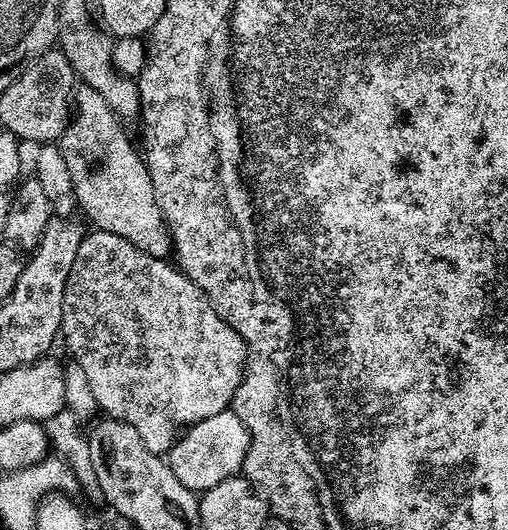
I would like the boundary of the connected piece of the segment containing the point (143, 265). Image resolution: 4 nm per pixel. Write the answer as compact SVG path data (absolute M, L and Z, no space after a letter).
M88 232L81 247L77 247L77 259L73 259L73 271L69 271L69 279L65 283L61 341L67 344L70 356L79 364L81 371L85 371L85 379L89 379L93 399L97 399L100 410L121 423L129 423L129 427L134 427L137 435L141 435L145 447L160 455L166 454L175 444L175 429L182 430L195 425L201 419L209 419L209 415L217 415L230 409L233 395L243 378L243 370L247 368L247 344L241 339L241 335L237 335L237 331L233 331L233 327L229 327L229 323L225 323L225 319L221 319L221 315L217 315L217 311L213 311L205 291L201 291L201 287L197 287L197 283L193 283L193 279L186 277L174 264L133 247L133 243L121 239L121 235L116 233Z

